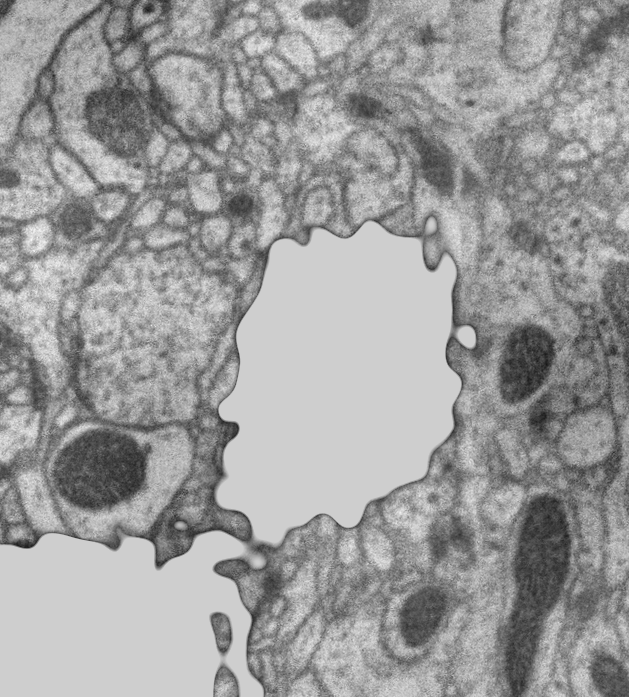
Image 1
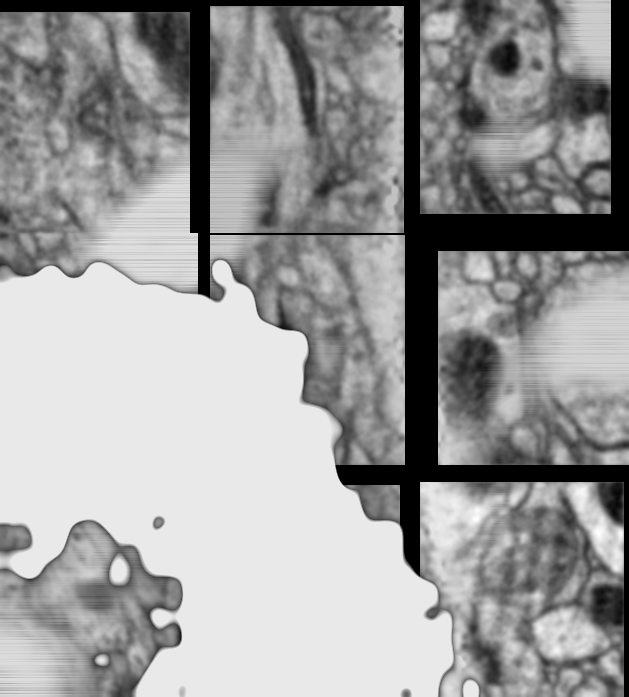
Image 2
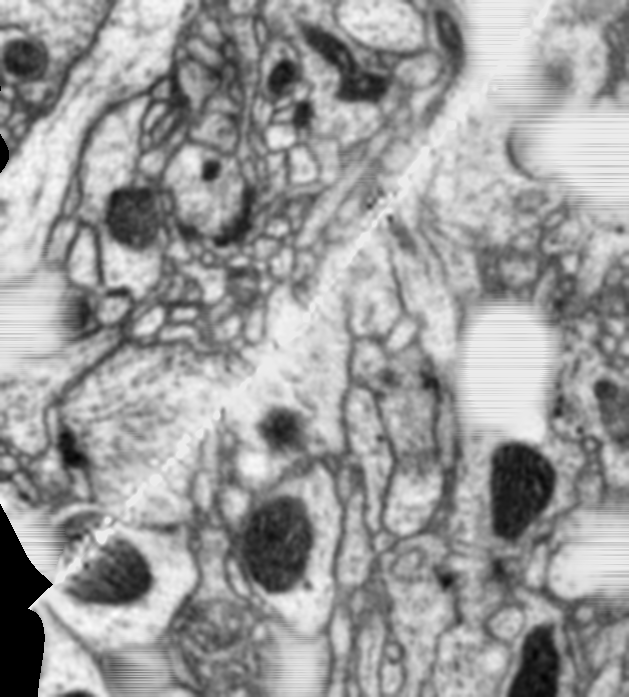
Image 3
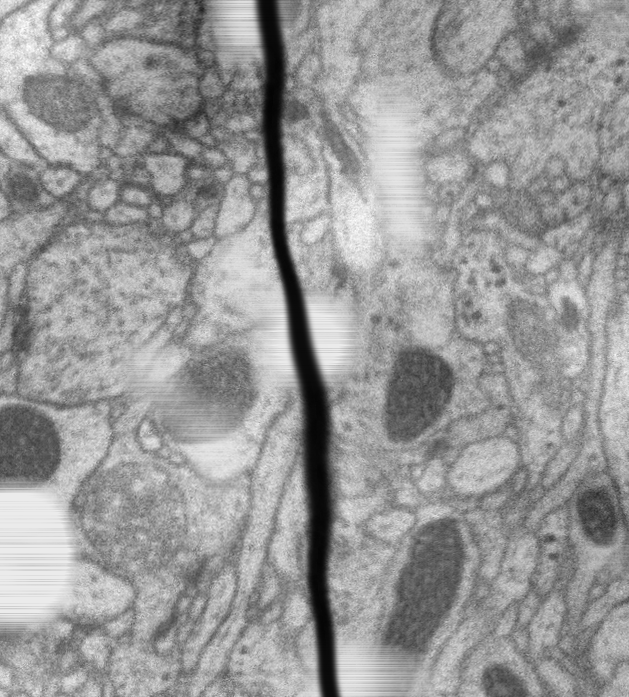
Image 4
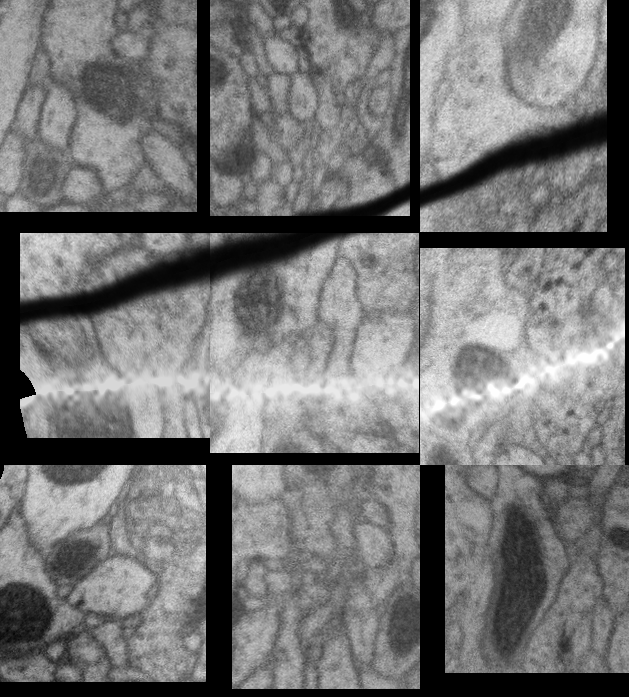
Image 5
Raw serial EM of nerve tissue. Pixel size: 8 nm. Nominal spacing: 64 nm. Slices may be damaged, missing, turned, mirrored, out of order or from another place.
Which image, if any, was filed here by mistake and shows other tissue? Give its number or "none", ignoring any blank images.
none

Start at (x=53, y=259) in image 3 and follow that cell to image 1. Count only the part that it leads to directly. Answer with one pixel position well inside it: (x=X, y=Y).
(x=36, y=124)

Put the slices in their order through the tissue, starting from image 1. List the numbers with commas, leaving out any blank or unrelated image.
1, 4, 3, 5, 2

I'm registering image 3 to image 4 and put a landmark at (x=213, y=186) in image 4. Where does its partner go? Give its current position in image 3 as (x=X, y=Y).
(x=256, y=291)

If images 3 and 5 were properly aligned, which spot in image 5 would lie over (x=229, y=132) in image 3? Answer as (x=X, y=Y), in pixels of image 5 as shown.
(x=232, y=37)

